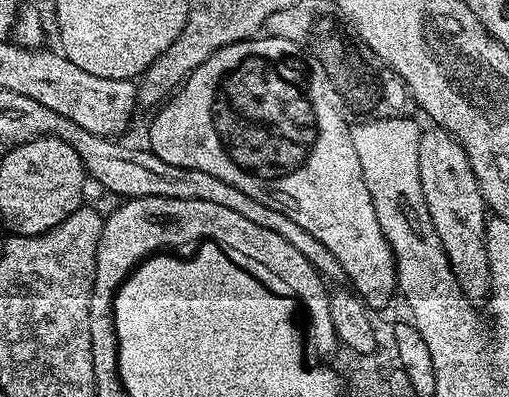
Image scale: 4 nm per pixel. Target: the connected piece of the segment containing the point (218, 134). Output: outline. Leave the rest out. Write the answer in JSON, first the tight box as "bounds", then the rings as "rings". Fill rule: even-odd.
{"bounds":[147,34,399,309],"rings":[[[263,34],[258,38],[238,40],[229,46],[221,46],[213,54],[209,54],[209,58],[205,58],[205,62],[197,66],[197,70],[189,73],[174,95],[154,113],[156,116],[152,118],[151,129],[147,132],[149,142],[147,144],[153,154],[169,162],[170,165],[187,167],[189,170],[203,170],[208,174],[213,174],[213,178],[221,178],[222,182],[227,182],[229,186],[235,186],[238,190],[244,191],[257,202],[288,215],[293,222],[301,226],[302,230],[313,234],[317,242],[321,242],[325,250],[329,250],[333,258],[341,262],[350,287],[368,309],[383,308],[394,296],[397,296],[399,272],[395,269],[395,255],[381,230],[381,224],[377,222],[377,210],[373,206],[373,198],[369,198],[369,186],[365,186],[365,174],[361,174],[361,162],[357,158],[357,149],[353,146],[351,137],[352,125],[347,124],[348,117],[329,95],[328,85],[314,71],[313,73],[307,72],[307,67],[309,67],[308,61],[301,55],[299,47],[285,38]]]}

